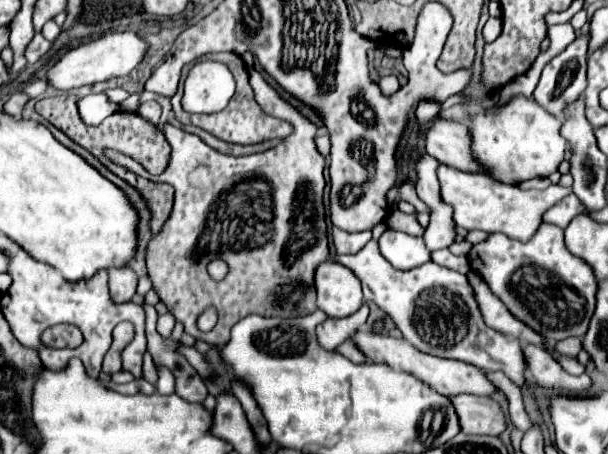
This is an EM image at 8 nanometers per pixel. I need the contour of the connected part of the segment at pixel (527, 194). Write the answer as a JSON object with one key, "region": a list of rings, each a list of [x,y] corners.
{"region":[[[444,164],[438,166],[438,182],[440,198],[444,204],[452,206],[452,220],[458,226],[490,234],[502,232],[516,240],[528,240],[538,230],[538,224],[542,224],[542,212],[572,192],[572,188],[562,188],[558,184],[552,184],[546,190],[520,190],[518,186],[494,184],[494,180],[486,180],[482,174],[462,172]]]}

